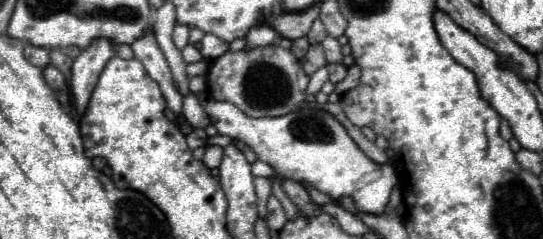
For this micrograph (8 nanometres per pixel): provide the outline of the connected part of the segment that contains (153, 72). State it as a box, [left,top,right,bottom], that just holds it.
[130,30,182,112]

